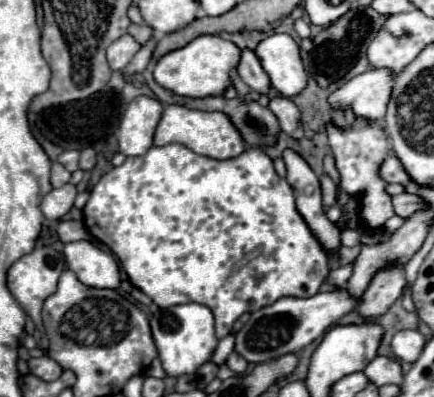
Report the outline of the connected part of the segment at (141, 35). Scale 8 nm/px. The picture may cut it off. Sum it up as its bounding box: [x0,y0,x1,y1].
[127,24,153,44]

